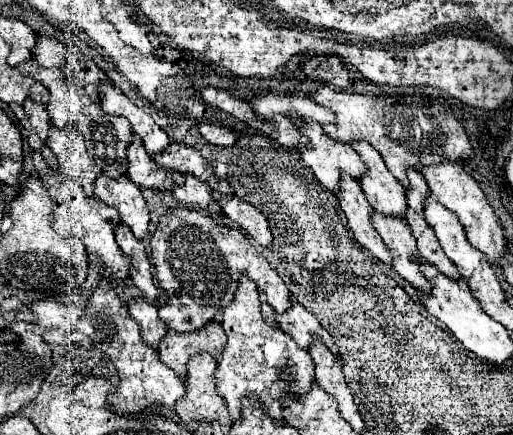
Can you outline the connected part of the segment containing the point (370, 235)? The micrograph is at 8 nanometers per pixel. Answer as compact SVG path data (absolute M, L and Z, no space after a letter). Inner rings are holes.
M341 173L338 187L338 205L346 215L346 225L352 231L350 237L362 245L362 253L370 257L376 265L391 265L392 258L376 229L370 223L373 208L362 193L357 180L346 173Z

